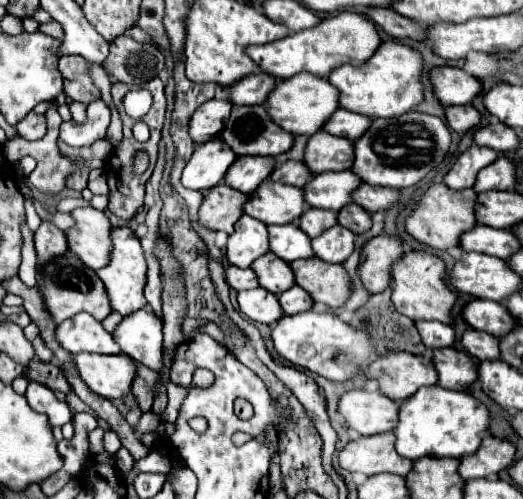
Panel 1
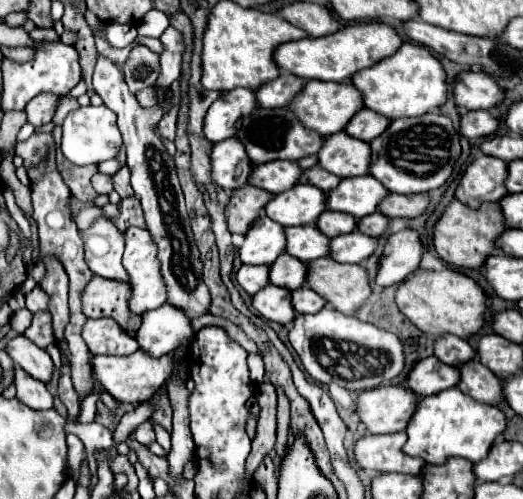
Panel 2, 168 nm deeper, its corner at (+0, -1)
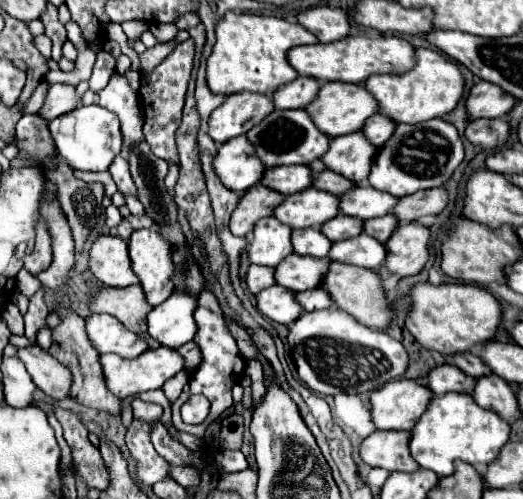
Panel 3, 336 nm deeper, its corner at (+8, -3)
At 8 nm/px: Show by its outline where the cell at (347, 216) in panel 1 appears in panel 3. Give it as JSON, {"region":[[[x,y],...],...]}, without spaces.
{"region":[[[387,214],[387,216],[381,216],[381,218],[373,218],[373,220],[365,222],[365,234],[373,236],[381,244],[385,244],[391,238],[391,234],[395,232],[397,224],[399,224],[399,220],[393,214]]]}

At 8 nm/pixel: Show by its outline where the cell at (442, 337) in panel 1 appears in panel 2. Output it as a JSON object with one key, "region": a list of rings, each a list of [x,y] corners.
{"region":[[[443,334],[435,340],[435,356],[445,364],[467,362],[475,356],[475,350],[461,338],[453,334]]]}

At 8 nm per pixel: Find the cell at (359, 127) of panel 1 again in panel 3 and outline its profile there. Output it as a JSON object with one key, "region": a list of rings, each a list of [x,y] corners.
{"region":[[[375,114],[371,116],[365,126],[363,126],[363,134],[371,140],[371,144],[375,144],[377,148],[381,148],[381,144],[385,144],[385,140],[389,140],[389,136],[393,134],[393,128],[397,124],[393,124],[393,120],[389,120],[387,116]]]}

